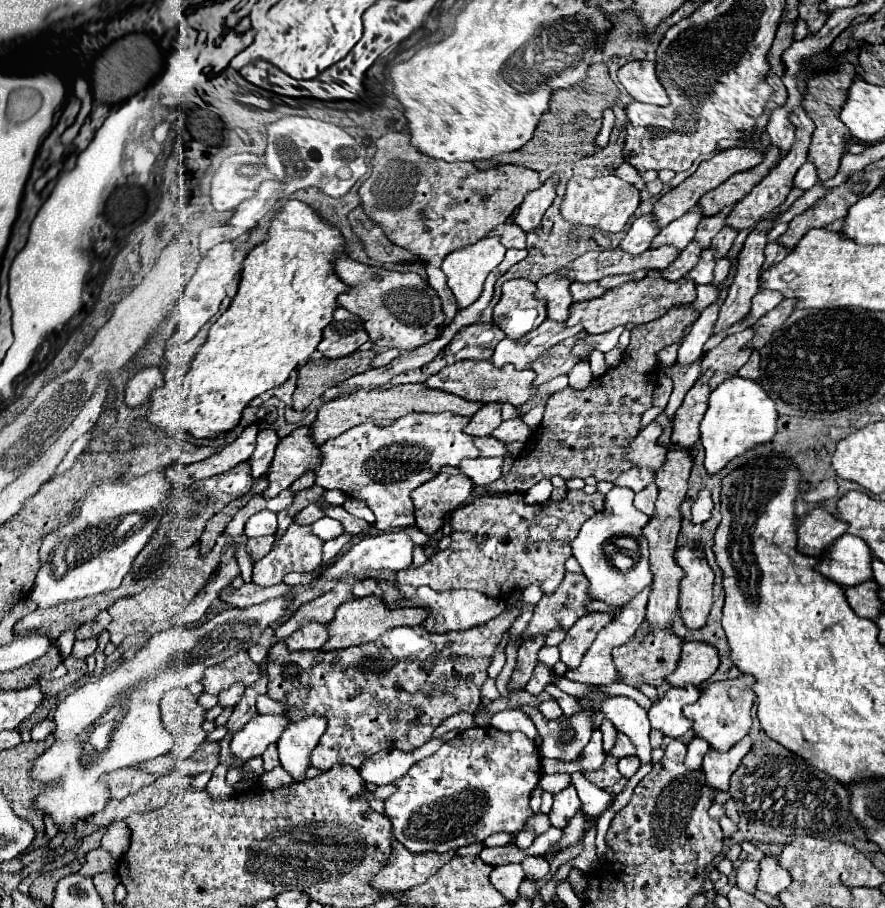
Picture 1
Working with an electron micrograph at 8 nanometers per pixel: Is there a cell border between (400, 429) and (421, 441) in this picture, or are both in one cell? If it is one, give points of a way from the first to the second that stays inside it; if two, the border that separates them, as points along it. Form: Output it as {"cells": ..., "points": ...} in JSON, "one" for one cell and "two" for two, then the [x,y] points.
{"cells":"one","points":[[411,438]]}

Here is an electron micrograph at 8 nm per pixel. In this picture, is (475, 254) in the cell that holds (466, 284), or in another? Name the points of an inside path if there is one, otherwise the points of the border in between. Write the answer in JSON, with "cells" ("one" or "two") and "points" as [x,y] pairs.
{"cells":"one","points":[[468,269]]}

